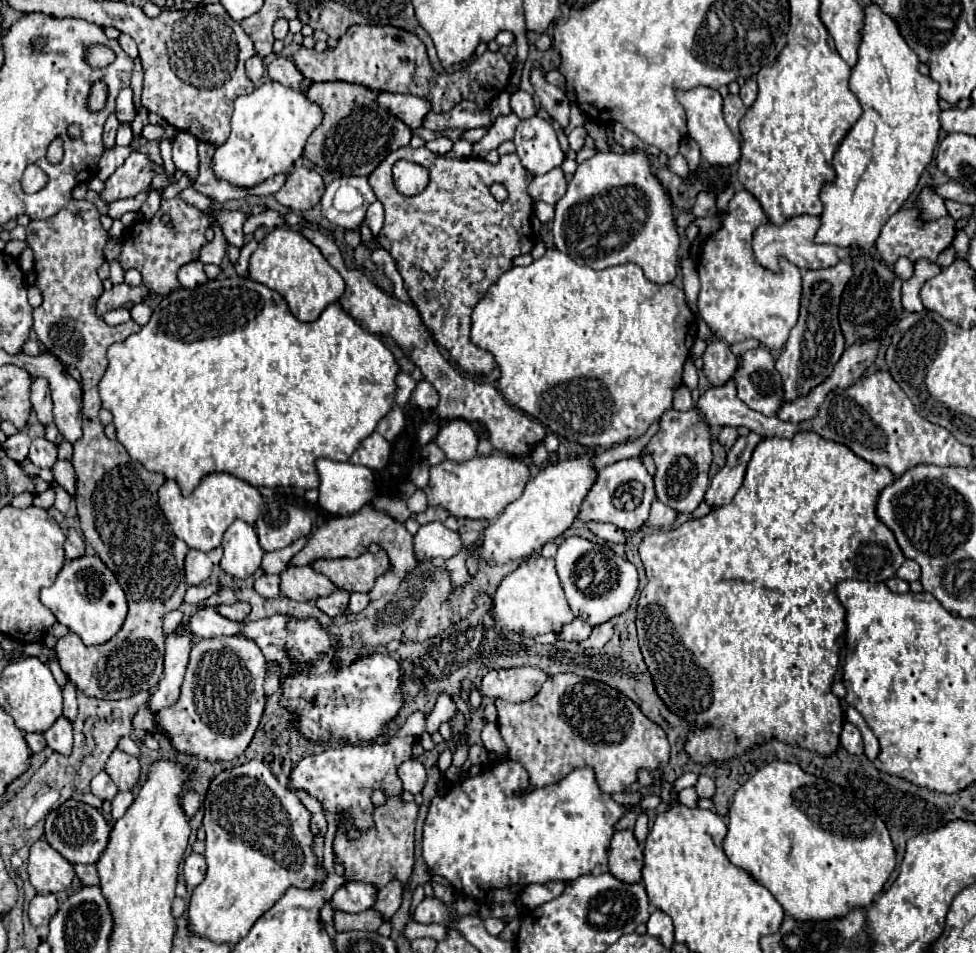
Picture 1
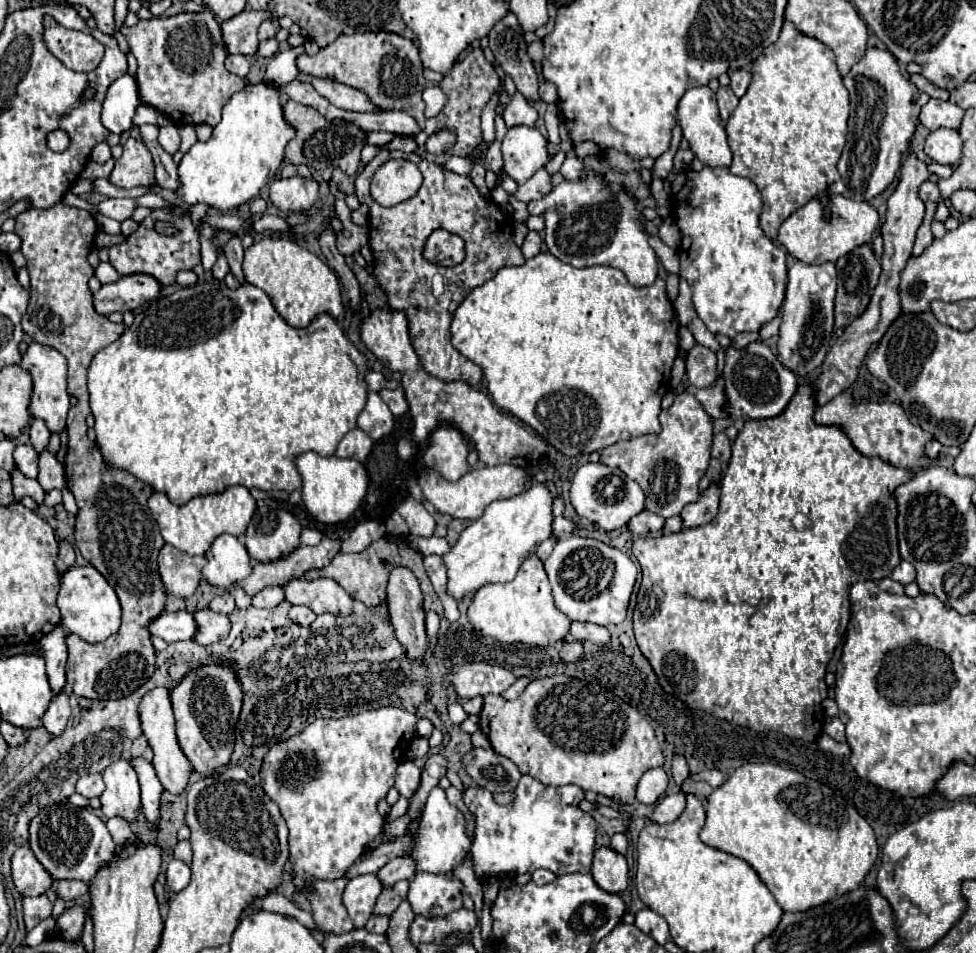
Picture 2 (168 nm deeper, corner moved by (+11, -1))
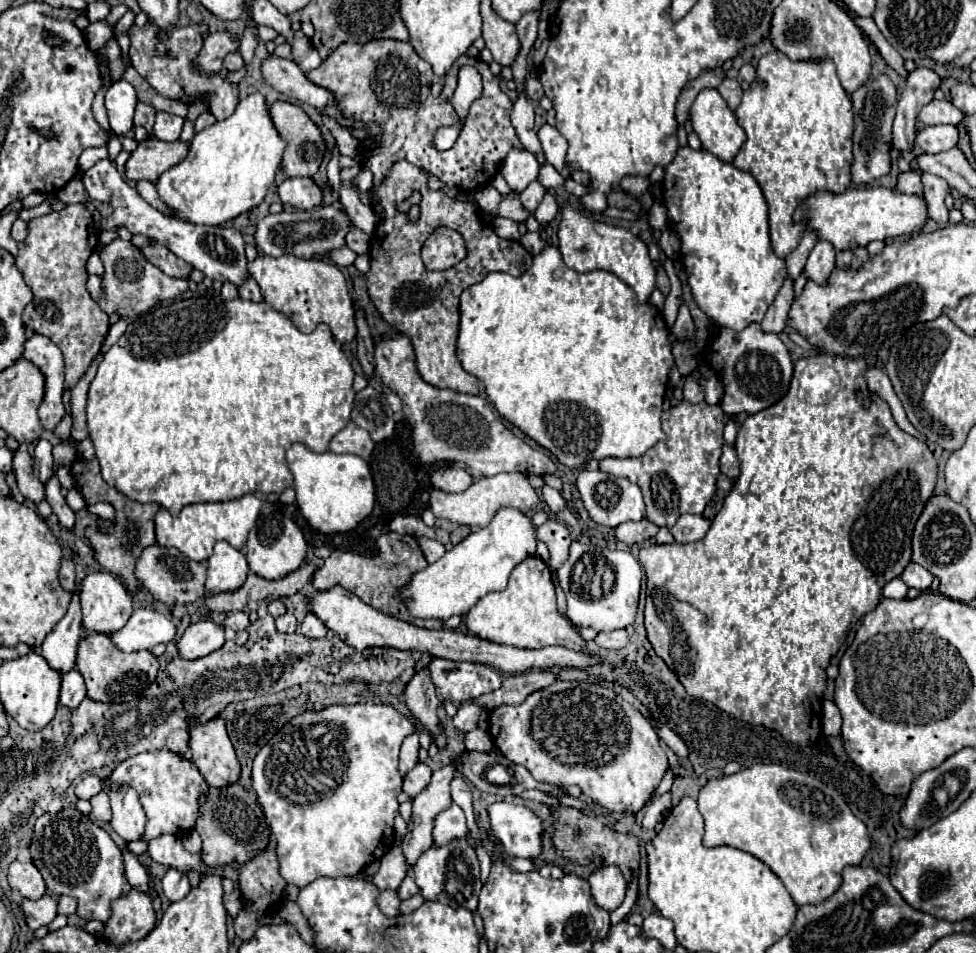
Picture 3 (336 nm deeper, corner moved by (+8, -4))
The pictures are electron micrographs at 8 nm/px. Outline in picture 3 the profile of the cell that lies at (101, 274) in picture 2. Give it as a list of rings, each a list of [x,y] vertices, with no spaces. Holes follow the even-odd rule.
[[[94,251],[92,257],[88,257],[88,265],[86,265],[86,269],[88,269],[88,275],[98,275],[98,277],[104,275],[104,265],[102,265],[102,261],[100,261],[98,251]]]

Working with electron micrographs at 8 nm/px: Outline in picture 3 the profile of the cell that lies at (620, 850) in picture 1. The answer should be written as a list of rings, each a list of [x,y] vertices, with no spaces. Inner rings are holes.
[[[608,865],[608,867],[594,871],[588,877],[588,883],[590,883],[592,897],[594,897],[598,907],[614,911],[624,901],[626,879],[618,867]]]

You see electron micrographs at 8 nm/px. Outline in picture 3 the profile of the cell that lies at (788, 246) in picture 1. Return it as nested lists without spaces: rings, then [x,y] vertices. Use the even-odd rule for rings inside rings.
[[[850,187],[842,195],[814,193],[794,213],[794,221],[806,219],[808,227],[818,231],[820,239],[830,241],[836,251],[866,247],[870,241],[888,241],[900,235],[918,233],[928,217],[928,203],[922,195],[906,195],[886,187]]]

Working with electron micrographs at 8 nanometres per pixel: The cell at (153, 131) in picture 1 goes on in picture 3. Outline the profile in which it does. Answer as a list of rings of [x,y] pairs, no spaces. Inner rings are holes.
[[[120,79],[110,85],[110,89],[106,91],[106,109],[112,133],[126,135],[134,127],[132,117],[136,103],[138,103],[136,91],[128,81]]]

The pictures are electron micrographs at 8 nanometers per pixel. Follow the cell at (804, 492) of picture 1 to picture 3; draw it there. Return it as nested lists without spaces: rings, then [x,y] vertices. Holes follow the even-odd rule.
[[[814,355],[806,357],[794,363],[794,375],[788,393],[772,407],[762,409],[760,413],[748,415],[746,421],[738,429],[736,437],[736,453],[740,461],[740,477],[734,483],[734,489],[724,501],[724,507],[714,517],[710,531],[704,539],[696,543],[670,543],[670,545],[648,545],[640,549],[638,561],[642,563],[648,579],[648,597],[646,597],[646,631],[648,641],[652,643],[654,651],[666,661],[666,665],[678,675],[680,683],[686,687],[686,691],[692,697],[704,699],[714,703],[718,709],[726,711],[728,715],[746,721],[750,725],[766,727],[776,733],[780,733],[786,741],[796,745],[812,745],[818,743],[822,737],[822,693],[826,689],[826,667],[830,665],[830,659],[836,655],[840,645],[844,643],[848,629],[852,623],[860,621],[866,613],[870,613],[878,601],[882,587],[900,577],[910,563],[912,557],[912,531],[914,525],[924,511],[924,505],[934,495],[936,487],[936,471],[938,463],[928,449],[928,445],[908,433],[904,433],[884,399],[880,399],[876,393],[868,391],[864,373],[876,363],[876,359],[848,359],[848,357],[834,357],[834,355]],[[808,363],[824,363],[832,365],[840,375],[840,389],[838,393],[820,405],[810,405],[806,401],[800,401],[796,397],[796,383],[802,373],[802,369]]]

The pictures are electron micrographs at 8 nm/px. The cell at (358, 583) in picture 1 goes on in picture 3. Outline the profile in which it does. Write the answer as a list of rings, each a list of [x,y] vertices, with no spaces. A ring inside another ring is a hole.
[[[388,533],[388,535],[382,535],[376,539],[376,549],[378,549],[378,553],[374,557],[364,557],[358,553],[334,549],[330,553],[330,557],[312,575],[314,589],[326,591],[326,589],[332,589],[334,585],[340,585],[382,613],[388,613],[392,617],[398,617],[398,619],[408,621],[408,623],[418,625],[418,627],[440,629],[442,621],[410,617],[406,605],[398,597],[398,587],[406,585],[414,571],[422,571],[428,567],[428,561],[424,559],[424,555],[416,543],[416,537],[412,537],[412,545],[410,545],[410,537],[402,537],[398,533]]]

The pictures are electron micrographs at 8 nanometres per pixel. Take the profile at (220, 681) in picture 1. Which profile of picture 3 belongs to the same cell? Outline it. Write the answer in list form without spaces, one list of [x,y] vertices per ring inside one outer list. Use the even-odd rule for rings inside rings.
[[[220,717],[198,723],[190,731],[192,761],[210,787],[228,787],[240,779],[240,761]]]

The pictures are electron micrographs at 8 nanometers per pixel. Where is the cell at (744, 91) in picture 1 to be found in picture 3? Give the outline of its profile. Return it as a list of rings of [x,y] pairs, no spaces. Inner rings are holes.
[[[744,63],[744,65],[740,67],[738,83],[742,85],[742,89],[748,89],[748,85],[754,81],[754,75],[756,75],[756,69],[754,69],[750,63]]]

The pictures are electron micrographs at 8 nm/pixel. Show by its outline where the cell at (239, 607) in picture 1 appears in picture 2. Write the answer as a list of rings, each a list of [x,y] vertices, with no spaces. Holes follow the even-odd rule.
[[[209,608],[195,612],[195,622],[197,622],[197,626],[199,626],[195,640],[197,640],[199,644],[203,644],[203,646],[213,644],[213,642],[219,642],[219,640],[225,638],[225,636],[229,634],[229,630],[231,630],[231,620],[229,620],[229,616],[217,614],[217,612],[209,610]]]

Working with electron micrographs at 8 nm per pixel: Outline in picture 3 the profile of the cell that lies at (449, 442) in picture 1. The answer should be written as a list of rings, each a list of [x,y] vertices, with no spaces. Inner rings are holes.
[[[448,469],[440,475],[432,475],[432,485],[446,493],[462,493],[472,485],[472,477],[464,469]]]

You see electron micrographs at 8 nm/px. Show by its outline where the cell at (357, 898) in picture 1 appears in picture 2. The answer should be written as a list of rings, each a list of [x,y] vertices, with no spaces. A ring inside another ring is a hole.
[[[363,874],[347,882],[343,890],[343,906],[347,908],[355,928],[363,928],[367,924],[381,890],[383,886],[375,874]]]

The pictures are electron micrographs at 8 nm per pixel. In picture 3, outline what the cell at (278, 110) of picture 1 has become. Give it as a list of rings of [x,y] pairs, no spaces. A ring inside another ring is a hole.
[[[254,93],[242,99],[230,117],[196,133],[188,157],[162,173],[154,187],[160,201],[170,209],[168,215],[196,225],[224,225],[264,201],[280,169],[284,147],[286,143],[272,125],[264,97]]]

